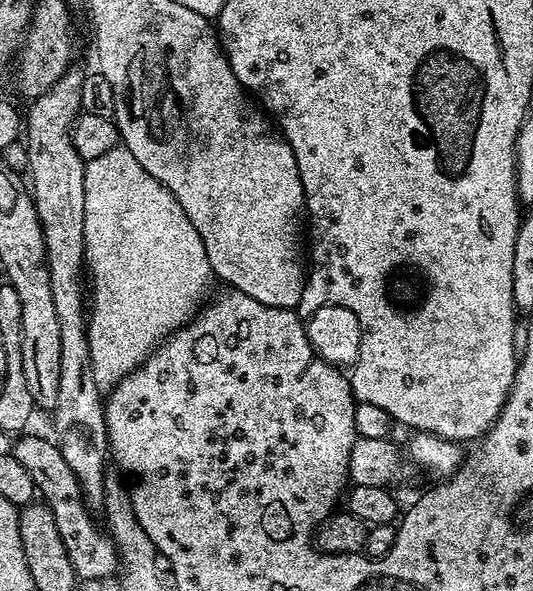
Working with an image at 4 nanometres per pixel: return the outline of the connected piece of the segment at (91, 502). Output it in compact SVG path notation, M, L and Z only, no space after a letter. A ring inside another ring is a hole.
M69 69L64 75L58 79L57 83L48 92L44 92L42 96L35 98L29 105L30 111L26 113L26 144L28 154L30 155L30 163L28 164L28 177L30 180L30 191L33 195L35 209L38 211L40 226L43 227L43 241L46 243L47 251L47 267L50 271L50 292L54 295L54 308L58 310L58 331L62 331L62 351L58 355L58 403L56 408L51 410L52 425L56 428L54 440L57 447L62 451L62 459L66 459L66 464L70 466L70 471L74 471L74 475L78 479L78 487L84 496L84 506L88 508L89 513L96 515L104 508L104 479L106 470L104 468L109 463L108 448L108 432L106 431L106 419L104 418L104 401L102 400L102 390L98 387L98 383L94 383L94 371L90 368L90 343L88 342L88 323L86 320L86 289L80 285L80 269L81 273L85 264L84 247L85 247L85 164L86 162L78 155L77 148L74 147L72 128L75 125L76 118L81 113L81 85L84 73L79 70Z

